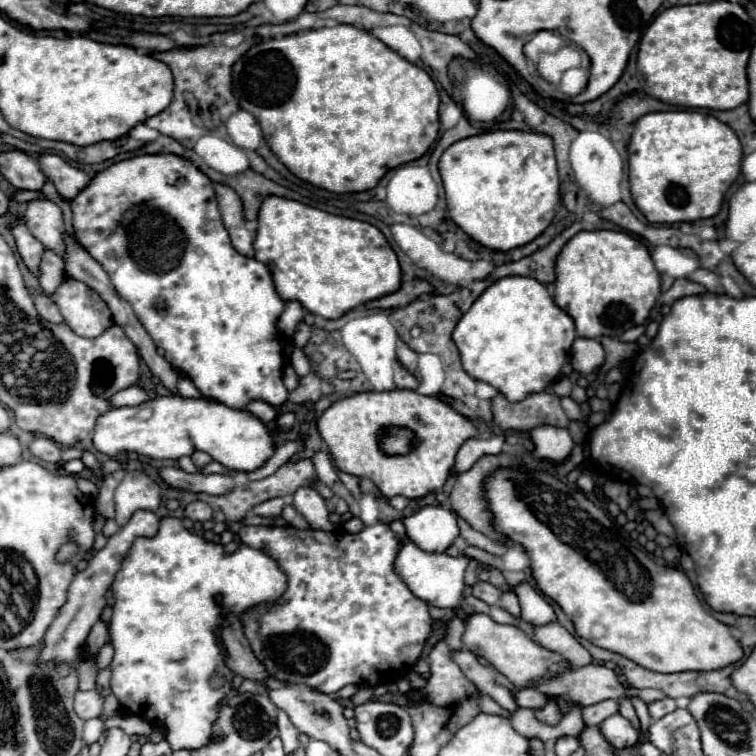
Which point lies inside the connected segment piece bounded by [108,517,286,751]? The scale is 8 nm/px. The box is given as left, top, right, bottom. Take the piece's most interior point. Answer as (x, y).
(169, 594)

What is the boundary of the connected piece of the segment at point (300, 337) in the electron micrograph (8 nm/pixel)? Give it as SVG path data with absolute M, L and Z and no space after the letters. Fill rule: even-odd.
M302 321L302 323L298 323L298 327L296 327L294 335L292 335L292 341L294 341L296 347L304 347L308 343L308 339L310 339L310 325L306 325Z

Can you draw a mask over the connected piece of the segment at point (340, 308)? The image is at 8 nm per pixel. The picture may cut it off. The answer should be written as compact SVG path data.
M270 195L258 213L258 233L254 239L256 259L270 267L274 287L284 301L298 301L304 309L324 319L338 319L350 309L380 299L400 287L400 265L390 243L380 229L366 221L330 215L310 205Z

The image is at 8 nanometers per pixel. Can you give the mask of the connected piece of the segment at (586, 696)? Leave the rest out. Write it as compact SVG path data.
M592 663L592 665L586 665L586 667L580 667L580 669L572 669L572 671L566 671L562 673L562 677L554 677L554 681L538 681L538 685L534 685L536 691L540 693L546 693L546 695L566 695L572 703L576 705L594 705L598 701L604 701L604 699L622 699L622 697L640 697L644 699L646 703L652 703L656 699L662 699L666 697L662 691L656 691L656 689L624 689L616 671L606 667L606 665L600 665L600 663Z

